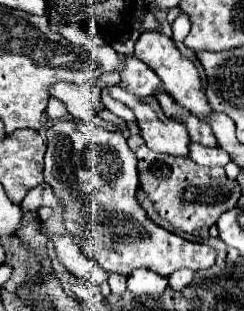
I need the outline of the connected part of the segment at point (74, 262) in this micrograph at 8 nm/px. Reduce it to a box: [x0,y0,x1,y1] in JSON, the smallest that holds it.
[51,235,107,285]

